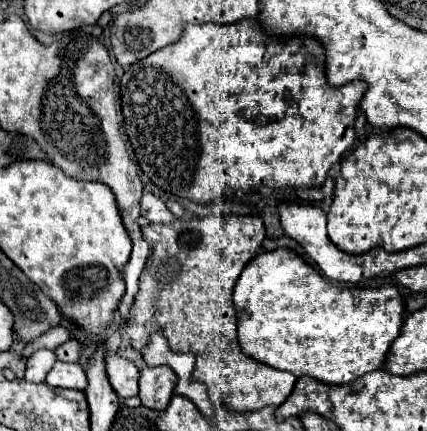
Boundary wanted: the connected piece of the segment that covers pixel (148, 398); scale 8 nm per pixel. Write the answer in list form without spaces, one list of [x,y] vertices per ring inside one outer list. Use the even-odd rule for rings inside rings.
[[[168,365],[146,367],[140,371],[140,393],[142,405],[148,409],[164,411],[172,399],[176,387],[176,375]]]

